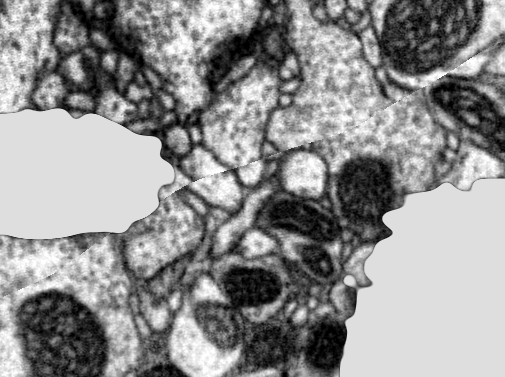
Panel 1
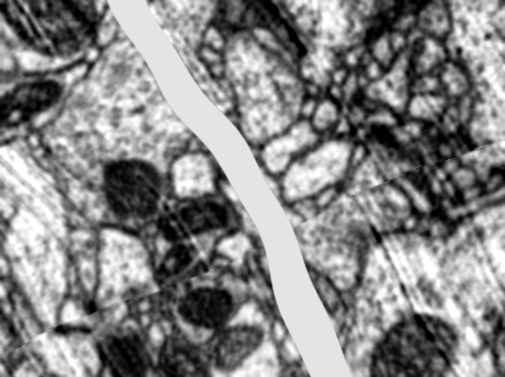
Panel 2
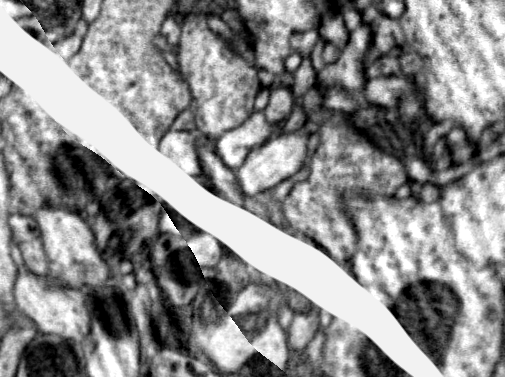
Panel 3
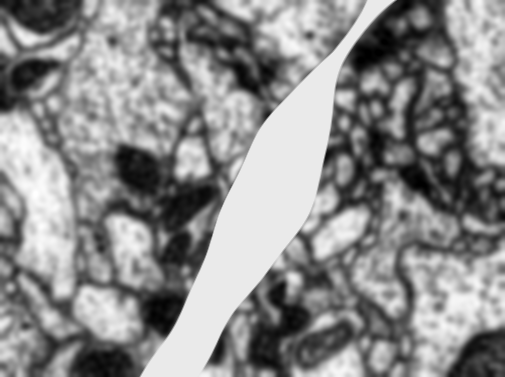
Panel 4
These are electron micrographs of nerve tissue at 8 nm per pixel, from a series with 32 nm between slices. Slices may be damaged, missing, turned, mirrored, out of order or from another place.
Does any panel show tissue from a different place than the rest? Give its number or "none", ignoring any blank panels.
none

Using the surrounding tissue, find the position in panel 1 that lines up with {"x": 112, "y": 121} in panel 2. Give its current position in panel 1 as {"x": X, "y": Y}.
{"x": 380, "y": 120}

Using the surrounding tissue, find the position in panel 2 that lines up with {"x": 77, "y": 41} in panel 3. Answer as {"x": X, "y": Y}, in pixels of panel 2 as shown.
{"x": 86, "y": 66}

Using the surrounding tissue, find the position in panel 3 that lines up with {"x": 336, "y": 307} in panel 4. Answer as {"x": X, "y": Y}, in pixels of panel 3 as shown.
{"x": 255, "y": 281}

